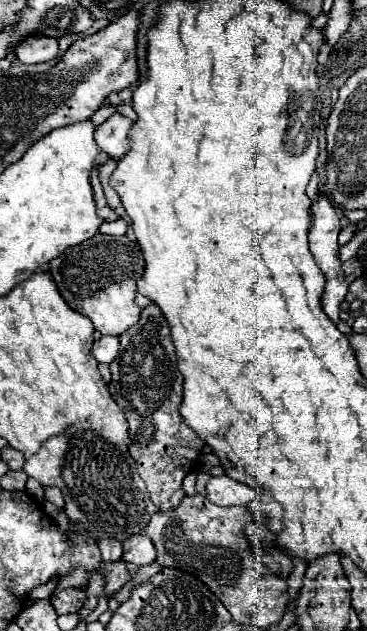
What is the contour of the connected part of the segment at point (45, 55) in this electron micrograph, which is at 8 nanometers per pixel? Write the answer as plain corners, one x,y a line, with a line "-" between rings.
38,36
38,38
26,38
18,48
16,56
24,64
40,64
48,62
58,54
58,42
54,38

